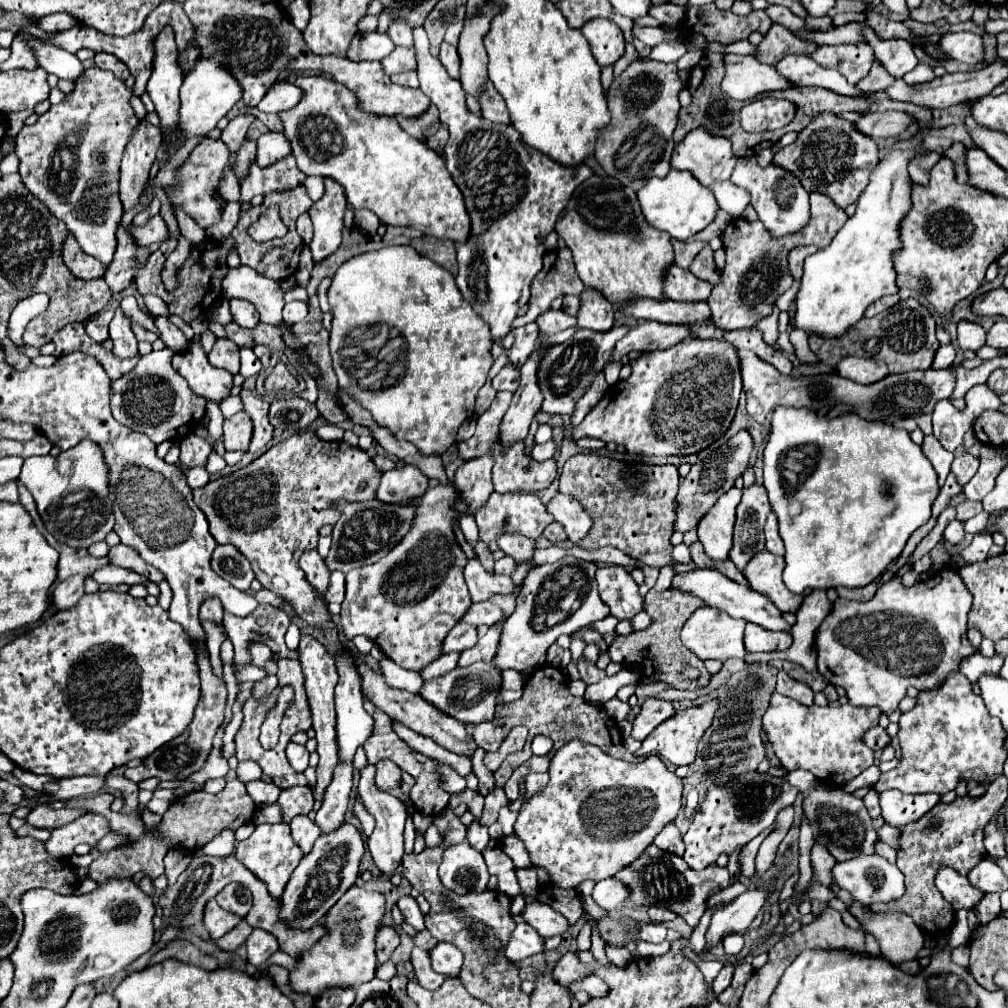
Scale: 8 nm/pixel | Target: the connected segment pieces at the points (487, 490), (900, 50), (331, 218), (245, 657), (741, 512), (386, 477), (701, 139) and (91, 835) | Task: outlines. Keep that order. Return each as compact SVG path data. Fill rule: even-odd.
M491 452L463 462L455 472L455 486L469 504L469 512L483 506L491 496Z
M869 26L865 28L865 36L875 52L875 58L885 66L889 74L895 78L903 78L907 72L911 72L917 66L917 56L913 52L913 46L905 40L881 40Z
M325 178L325 194L309 208L309 216L313 220L315 236L311 242L313 262L321 264L327 256L331 256L341 246L341 230L343 230L343 214L347 210L347 200L337 182Z
M259 606L253 614L245 616L245 618L237 618L229 612L225 612L223 618L225 630L229 640L235 646L235 664L237 666L245 666L251 664L251 654L249 654L249 646L255 642L263 642L271 648L273 660L281 660L281 658L299 658L297 652L291 652L285 646L285 632L289 626L289 616L281 610L281 608L273 608L273 606Z
M751 486L743 490L743 498L737 506L737 522L733 534L733 548L729 550L729 560L745 570L747 562L765 550L763 524L771 512L767 494L763 486Z
M411 464L393 468L381 476L377 500L385 504L411 504L421 498L429 486L429 478Z
M693 130L681 144L675 146L671 168L689 170L703 186L719 180L729 180L737 156L727 138L713 138L705 130Z
M91 812L77 818L71 824L51 830L51 838L45 842L45 848L55 858L69 858L73 856L73 848L77 844L89 844L91 848L97 848L97 842L107 832L111 832L109 820L105 816Z

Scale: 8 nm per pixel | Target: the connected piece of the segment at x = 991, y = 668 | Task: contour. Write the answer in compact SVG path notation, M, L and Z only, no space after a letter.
M975 654L973 658L967 658L965 662L961 662L961 674L965 674L973 684L985 676L985 674L991 674L991 676L999 676L999 670L1003 666L1003 656L995 654L993 658L985 658L983 654Z

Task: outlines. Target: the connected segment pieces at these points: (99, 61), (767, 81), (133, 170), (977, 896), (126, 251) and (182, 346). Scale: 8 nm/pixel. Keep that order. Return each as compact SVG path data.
M99 52L95 56L95 64L101 68L101 70L111 70L113 74L117 74L117 78L129 78L129 68L113 54L105 54L105 52Z
M725 54L725 70L721 89L733 100L751 100L761 92L795 88L795 84L779 74L775 66L763 64L755 56Z
M147 120L139 122L121 162L121 200L125 212L139 204L159 146L161 134L157 134L157 128Z
M941 868L935 884L939 888L939 892L943 894L943 898L955 908L955 910L973 910L985 896L985 892L981 892L979 888L975 888L965 876L957 874L953 868Z
M119 226L117 240L119 240L119 246L117 246L115 258L109 264L109 270L105 274L105 280L113 294L119 294L125 288L129 288L133 272L137 270L135 252L139 250L139 246L133 246L133 238L129 238L129 228Z
M157 316L155 326L161 330L161 340L165 342L165 346L171 348L175 354L183 354L185 350L189 350L191 340L187 340L185 334L179 328L175 328L165 316Z

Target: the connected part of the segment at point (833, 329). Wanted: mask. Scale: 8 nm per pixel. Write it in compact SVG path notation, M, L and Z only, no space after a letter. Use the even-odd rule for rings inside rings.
M915 146L913 150L889 150L879 160L877 168L869 176L869 184L857 200L855 214L837 232L833 242L805 260L805 272L801 278L801 290L797 294L795 324L805 332L817 332L825 338L845 334L855 326L869 304L875 300L897 294L897 272L893 268L893 256L901 250L899 228L903 218L911 210L911 186L907 166L917 154L925 154L927 146Z

